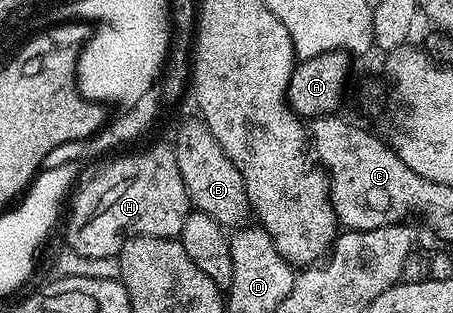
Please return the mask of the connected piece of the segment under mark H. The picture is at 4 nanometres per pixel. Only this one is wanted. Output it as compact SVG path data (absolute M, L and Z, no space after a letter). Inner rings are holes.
M169 143L154 144L143 152L110 160L94 169L84 180L85 178L79 183L80 188L75 189L70 221L66 224L65 243L72 250L76 250L76 254L84 254L87 258L108 258L117 256L124 242L133 236L181 237L184 218L192 211L192 205L184 186L184 178L180 178L176 154Z

